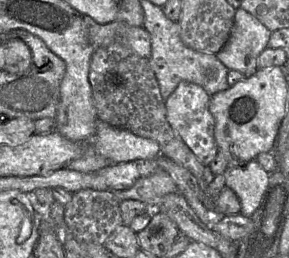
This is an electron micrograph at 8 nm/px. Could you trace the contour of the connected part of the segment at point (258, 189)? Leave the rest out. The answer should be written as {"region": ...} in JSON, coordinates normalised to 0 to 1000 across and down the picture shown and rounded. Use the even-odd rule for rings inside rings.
{"region":[[[886,616],[837,647],[789,647],[775,674],[782,721],[813,744],[830,779],[830,829],[865,845],[903,791],[934,674]]]}

